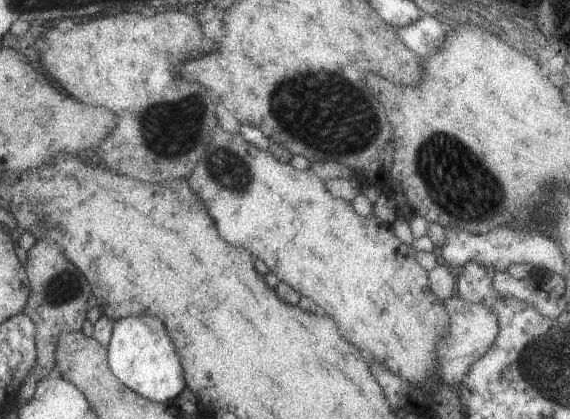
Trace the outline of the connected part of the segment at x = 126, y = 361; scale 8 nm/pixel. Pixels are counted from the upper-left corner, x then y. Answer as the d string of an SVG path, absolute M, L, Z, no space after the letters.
M151 315L121 317L114 322L107 345L107 365L117 379L149 401L164 403L186 388L179 357L159 321Z

